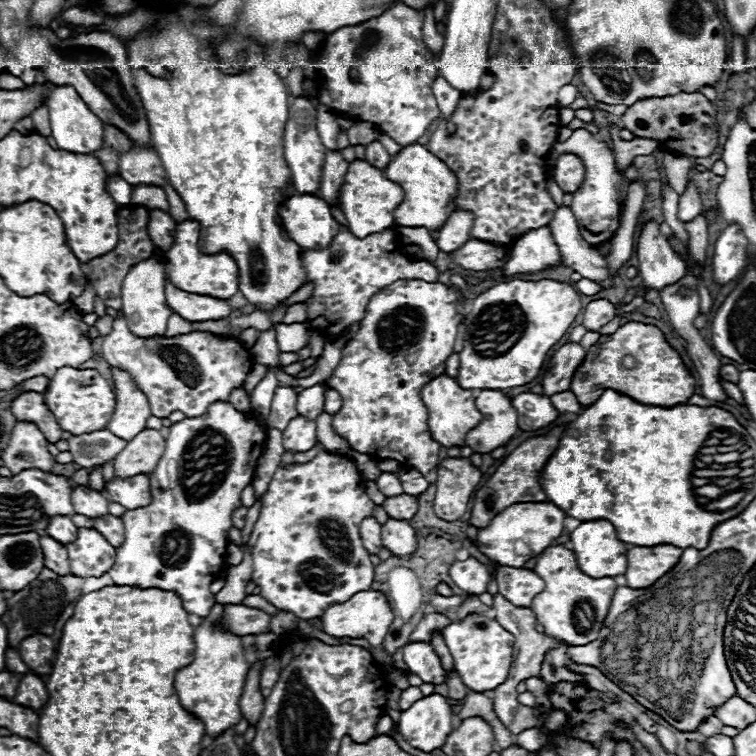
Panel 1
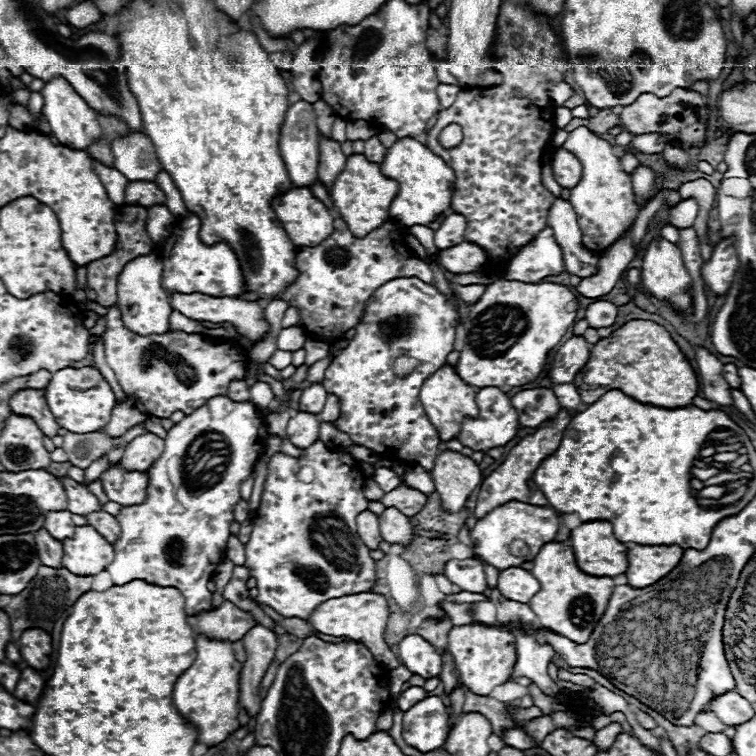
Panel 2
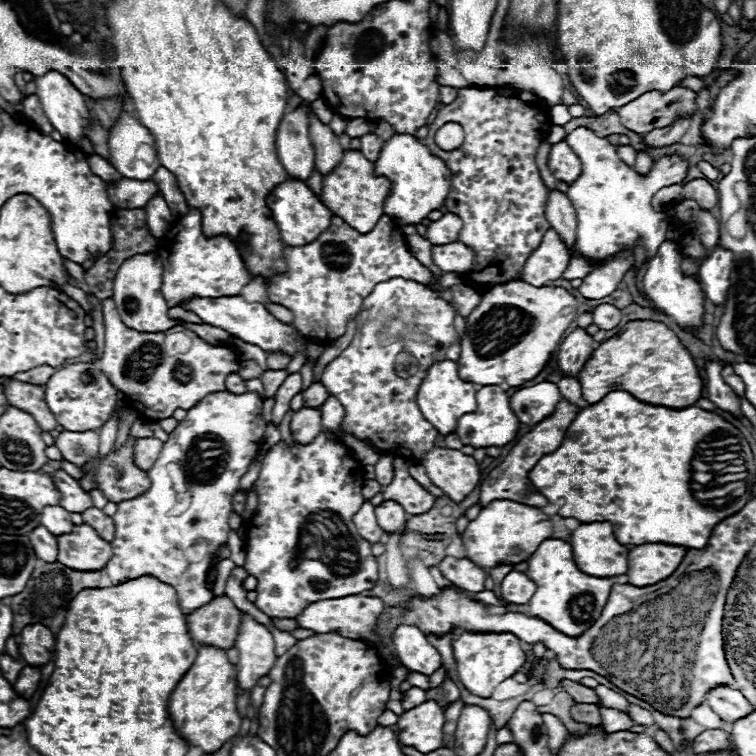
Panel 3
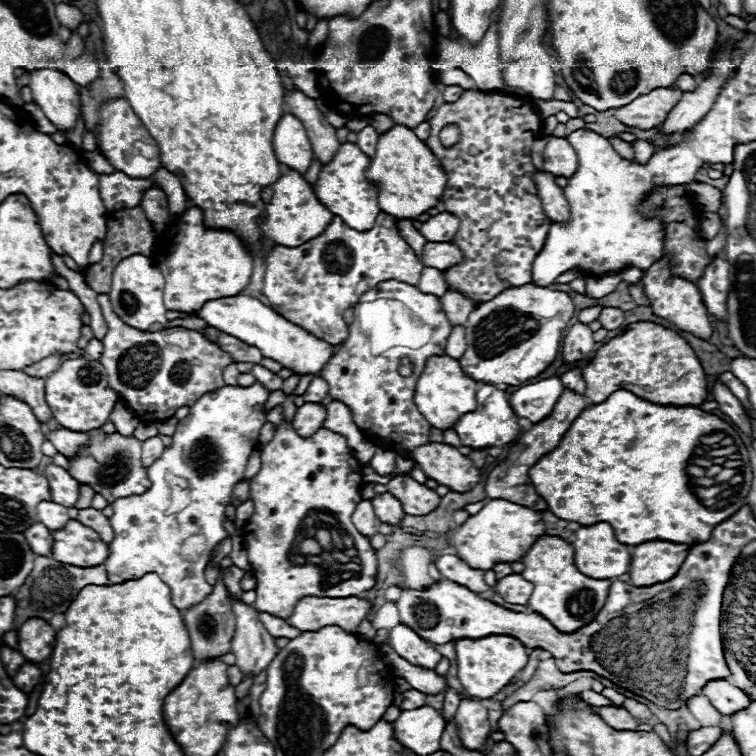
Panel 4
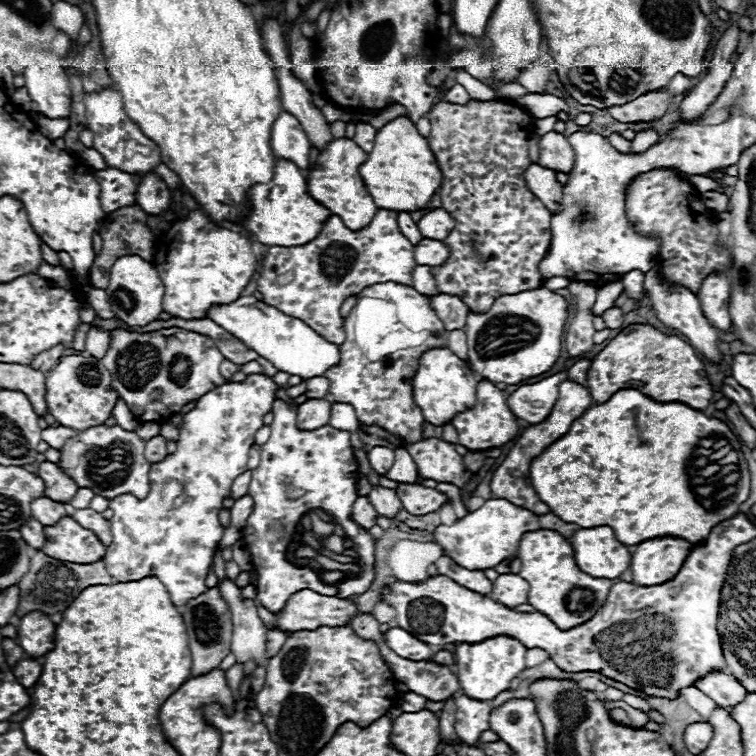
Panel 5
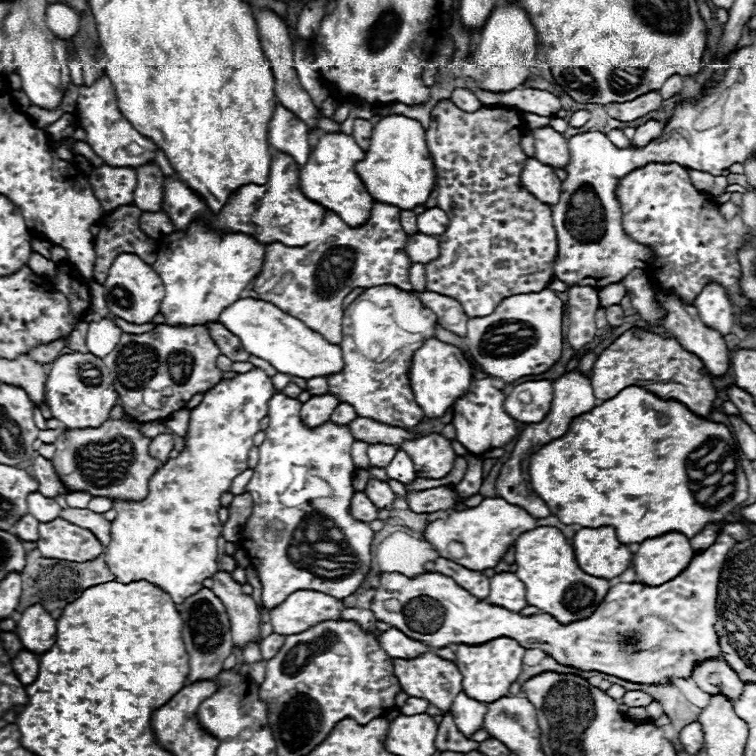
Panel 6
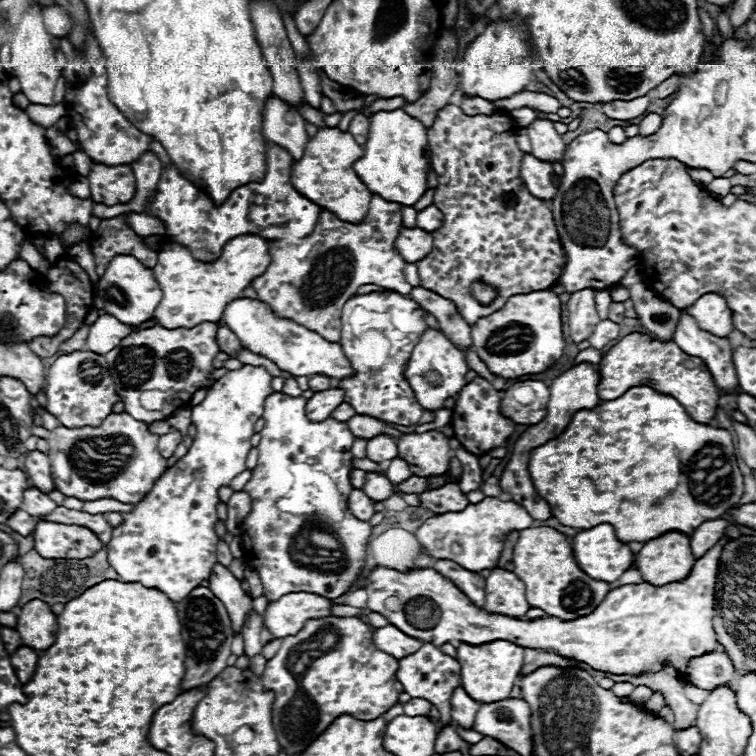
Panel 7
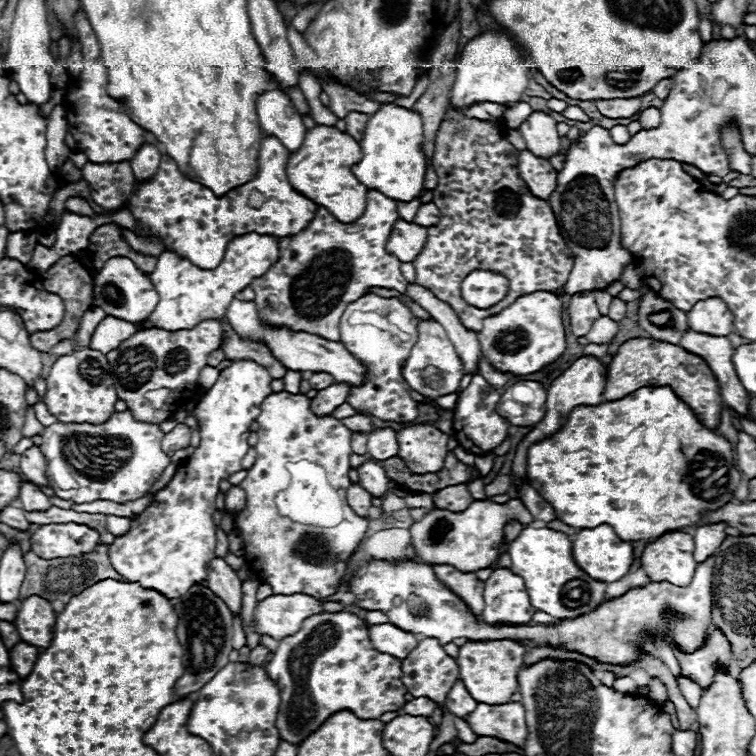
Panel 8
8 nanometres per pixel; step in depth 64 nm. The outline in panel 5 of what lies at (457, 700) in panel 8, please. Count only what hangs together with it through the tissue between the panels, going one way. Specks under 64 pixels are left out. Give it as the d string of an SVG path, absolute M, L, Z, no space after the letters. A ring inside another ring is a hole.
M464 694L456 698L456 734L462 742L474 746L478 742L478 736L488 730L488 716L490 716L490 702L472 700Z

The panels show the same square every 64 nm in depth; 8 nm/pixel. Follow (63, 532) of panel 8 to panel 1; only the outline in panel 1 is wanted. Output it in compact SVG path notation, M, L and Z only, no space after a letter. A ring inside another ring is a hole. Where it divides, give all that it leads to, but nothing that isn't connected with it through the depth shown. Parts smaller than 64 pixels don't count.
M80 528L78 538L66 544L74 576L102 576L114 564L116 548L94 528Z

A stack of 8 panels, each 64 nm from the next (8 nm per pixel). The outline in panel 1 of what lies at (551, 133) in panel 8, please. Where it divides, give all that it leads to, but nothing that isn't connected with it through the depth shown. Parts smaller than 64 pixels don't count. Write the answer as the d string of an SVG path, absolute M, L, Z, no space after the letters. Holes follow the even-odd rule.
M560 154L554 164L552 176L564 192L572 194L574 190L578 190L578 186L582 186L582 178L584 178L582 160L574 154Z

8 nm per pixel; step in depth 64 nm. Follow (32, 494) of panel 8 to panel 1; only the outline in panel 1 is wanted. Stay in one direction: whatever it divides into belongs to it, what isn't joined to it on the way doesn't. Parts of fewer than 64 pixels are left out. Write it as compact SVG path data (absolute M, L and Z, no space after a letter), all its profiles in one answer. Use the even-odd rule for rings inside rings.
M52 516L48 526L46 526L46 534L52 536L56 542L74 542L74 538L78 538L78 528L72 524L70 516Z

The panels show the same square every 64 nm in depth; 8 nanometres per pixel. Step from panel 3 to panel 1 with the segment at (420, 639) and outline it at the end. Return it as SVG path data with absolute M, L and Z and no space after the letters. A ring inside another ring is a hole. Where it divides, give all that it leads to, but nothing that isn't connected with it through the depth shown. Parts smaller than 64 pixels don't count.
M408 642L402 646L402 656L408 672L420 676L424 682L432 684L442 684L444 678L444 668L440 664L438 654L434 652L432 644L428 642Z

